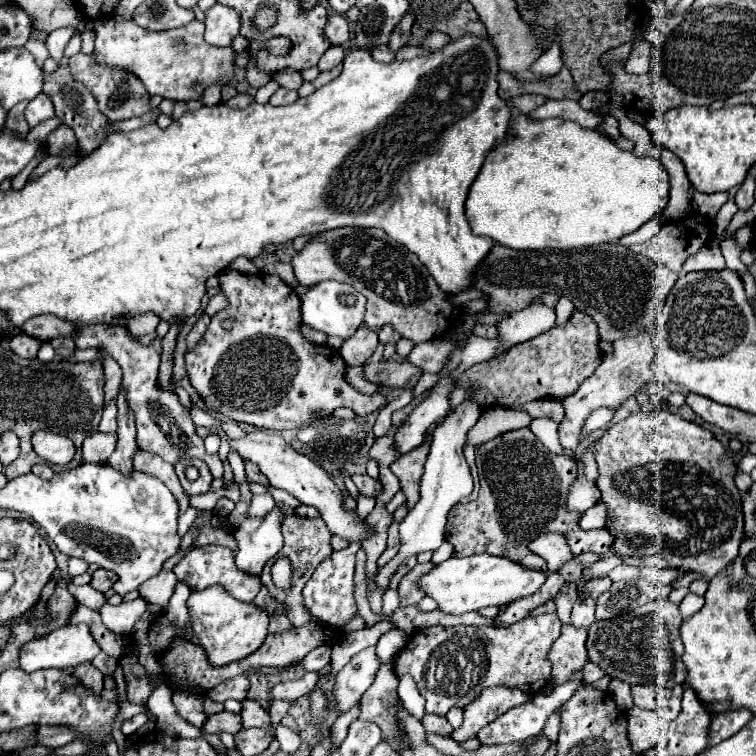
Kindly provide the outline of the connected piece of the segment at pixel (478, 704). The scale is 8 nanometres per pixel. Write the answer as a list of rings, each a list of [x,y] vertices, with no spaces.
[[[504,686],[486,688],[484,692],[480,692],[480,696],[474,702],[470,702],[464,708],[464,724],[460,730],[452,732],[452,738],[456,742],[474,738],[480,732],[480,728],[484,728],[486,724],[490,724],[492,720],[496,720],[498,716],[502,716],[504,712],[526,700],[528,694],[516,688],[504,688]]]

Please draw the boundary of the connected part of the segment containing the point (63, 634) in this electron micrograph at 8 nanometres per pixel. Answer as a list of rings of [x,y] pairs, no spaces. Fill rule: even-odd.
[[[86,624],[78,626],[62,626],[42,638],[26,642],[20,648],[20,668],[26,672],[34,672],[40,668],[74,668],[76,664],[90,662],[100,652],[100,644],[94,640],[90,628]]]

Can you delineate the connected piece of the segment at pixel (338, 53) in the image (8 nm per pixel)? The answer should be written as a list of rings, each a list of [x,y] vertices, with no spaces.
[[[330,46],[330,48],[322,54],[322,58],[320,58],[320,62],[318,62],[318,68],[320,68],[320,70],[332,70],[332,68],[338,66],[342,60],[344,60],[344,48],[340,48],[340,46]]]

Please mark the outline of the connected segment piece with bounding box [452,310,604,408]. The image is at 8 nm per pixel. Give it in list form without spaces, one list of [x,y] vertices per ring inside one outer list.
[[[574,310],[566,324],[554,326],[524,344],[512,346],[502,356],[466,370],[452,394],[452,406],[458,406],[464,400],[464,392],[470,384],[480,388],[476,392],[476,400],[482,408],[520,406],[540,398],[566,398],[576,392],[576,388],[580,388],[588,376],[592,376],[602,358],[604,354],[600,350],[596,322],[588,314]]]

